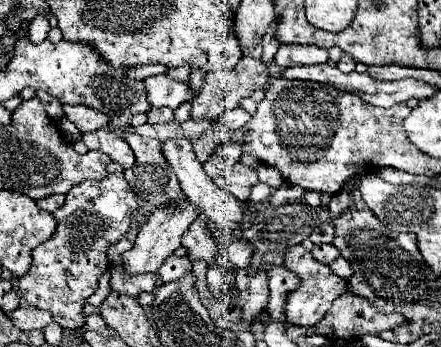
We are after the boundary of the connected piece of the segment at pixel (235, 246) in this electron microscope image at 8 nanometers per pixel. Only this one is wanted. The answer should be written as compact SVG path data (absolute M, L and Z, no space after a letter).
M234 240L225 249L219 249L220 259L227 258L233 265L239 268L247 268L253 256L253 250L245 240Z

